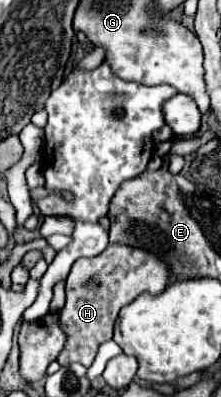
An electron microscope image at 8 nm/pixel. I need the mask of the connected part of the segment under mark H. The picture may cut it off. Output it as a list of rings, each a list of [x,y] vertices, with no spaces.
[[[110,244],[102,254],[92,258],[80,258],[74,262],[66,280],[66,306],[60,312],[60,328],[66,334],[66,344],[56,358],[62,366],[80,362],[86,368],[94,362],[96,350],[102,342],[112,340],[114,322],[122,306],[130,304],[142,292],[160,294],[168,284],[168,268],[140,252],[140,248],[126,248],[124,244]]]

